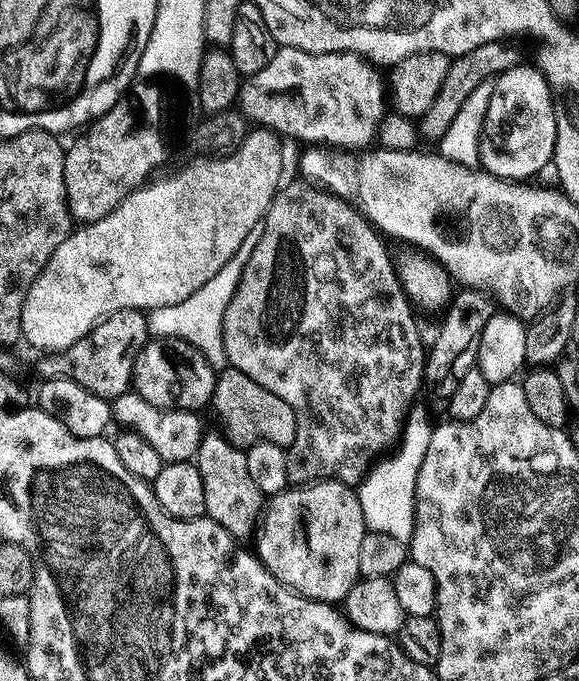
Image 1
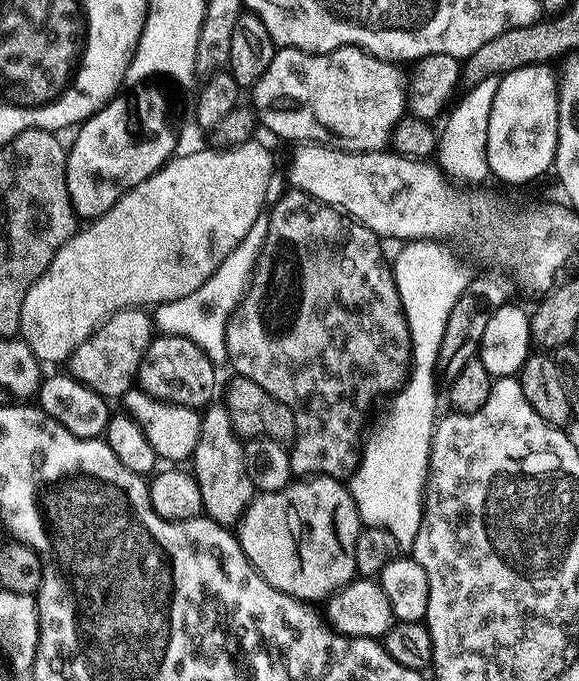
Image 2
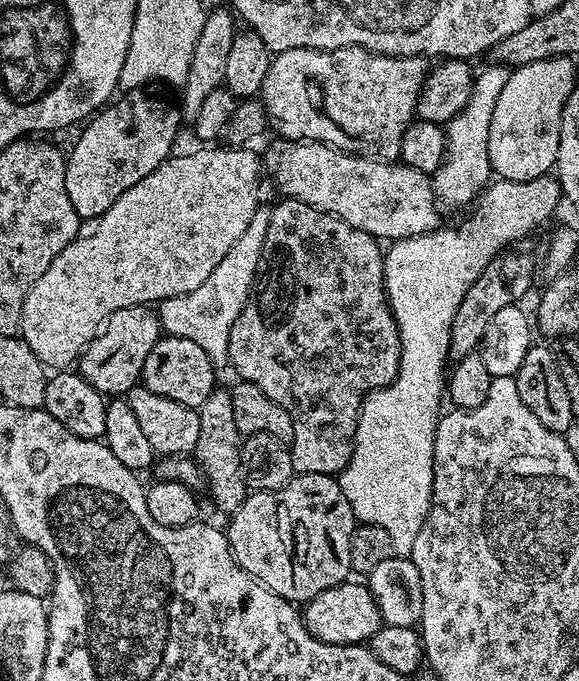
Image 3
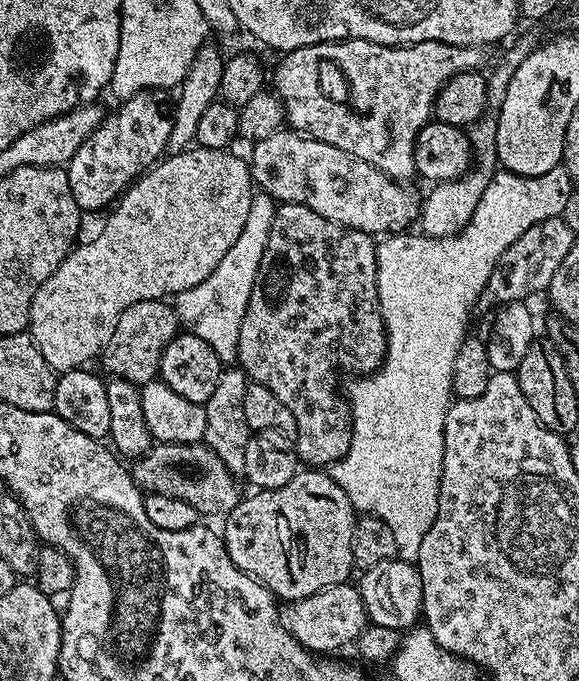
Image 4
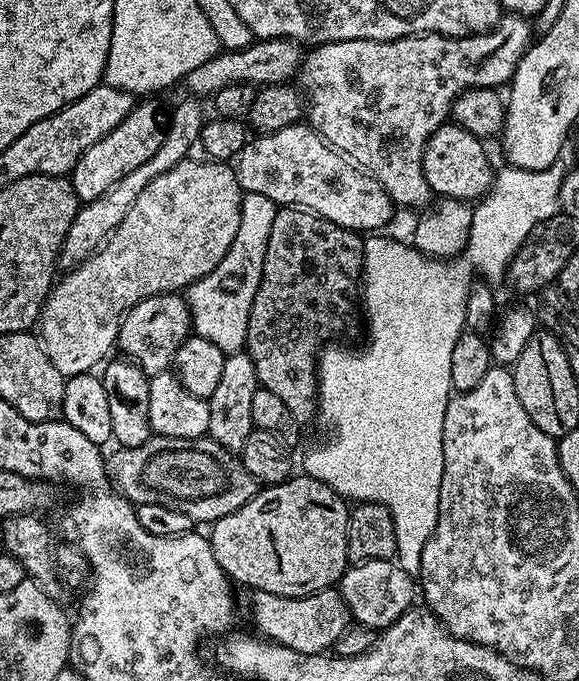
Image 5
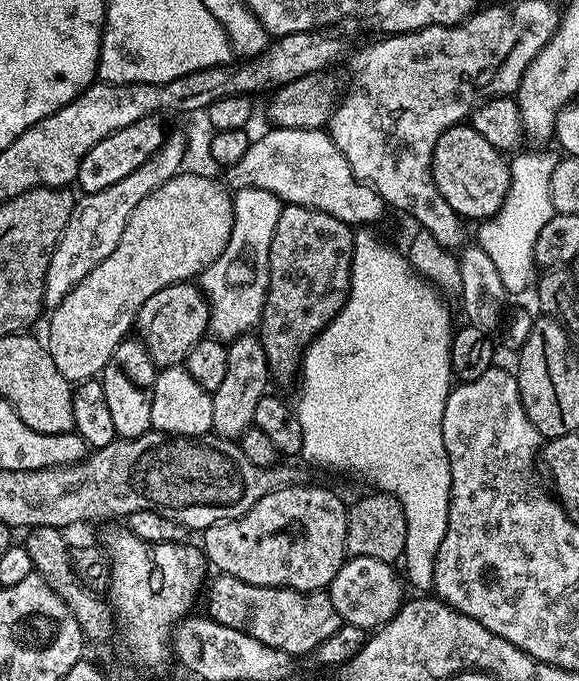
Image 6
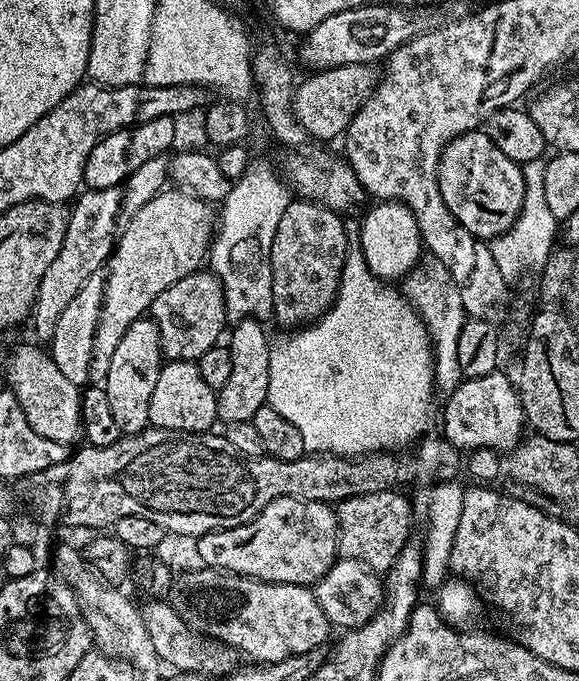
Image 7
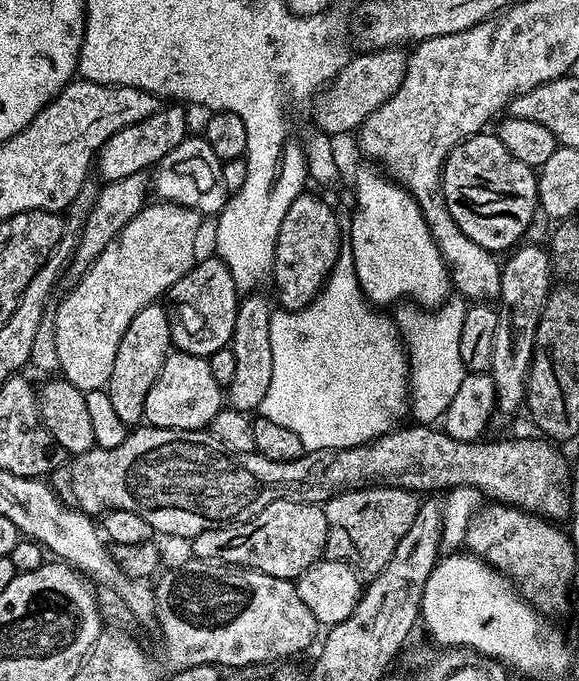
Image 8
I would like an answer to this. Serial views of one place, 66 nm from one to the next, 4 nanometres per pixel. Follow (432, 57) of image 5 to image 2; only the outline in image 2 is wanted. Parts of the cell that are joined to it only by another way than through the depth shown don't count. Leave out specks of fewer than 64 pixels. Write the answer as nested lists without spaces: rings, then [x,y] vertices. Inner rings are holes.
[[[280,48],[276,51],[274,54],[274,58],[270,62],[270,66],[266,66],[266,74],[262,74],[262,78],[266,78],[266,82],[270,84],[270,88],[272,88],[272,84],[274,84],[274,96],[282,96],[274,106],[276,106],[276,112],[270,112],[268,114],[268,118],[266,118],[266,123],[263,124],[263,127],[267,129],[267,131],[272,131],[274,135],[281,136],[284,140],[296,140],[295,142],[311,142],[314,144],[327,144],[329,148],[340,148],[343,150],[343,152],[379,152],[381,150],[387,149],[390,144],[390,139],[392,137],[392,127],[394,127],[397,122],[400,120],[400,117],[405,115],[406,112],[406,88],[404,85],[404,80],[402,77],[402,72],[400,76],[400,72],[395,63],[389,62],[387,60],[379,60],[376,56],[370,55],[369,52],[364,51],[363,48],[339,48],[338,50],[334,50],[333,52],[303,52],[302,50],[298,50],[297,48]]]

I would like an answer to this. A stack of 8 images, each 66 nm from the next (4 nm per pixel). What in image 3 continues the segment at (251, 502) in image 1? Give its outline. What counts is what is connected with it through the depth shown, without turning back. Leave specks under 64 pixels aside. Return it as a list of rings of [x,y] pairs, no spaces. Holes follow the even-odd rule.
[[[217,390],[206,398],[204,405],[198,410],[200,414],[200,429],[198,430],[198,446],[194,453],[198,461],[203,479],[208,484],[208,492],[212,500],[225,514],[238,511],[250,489],[244,483],[244,471],[240,461],[240,446],[242,433],[234,420],[232,394],[228,390]]]

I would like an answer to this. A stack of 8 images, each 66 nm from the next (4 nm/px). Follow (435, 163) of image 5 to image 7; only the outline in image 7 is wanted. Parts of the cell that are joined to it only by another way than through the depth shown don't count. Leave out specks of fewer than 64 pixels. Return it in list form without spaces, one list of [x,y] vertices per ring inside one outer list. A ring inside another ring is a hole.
[[[482,130],[462,134],[445,146],[438,166],[438,186],[442,190],[442,202],[450,206],[450,214],[454,214],[454,218],[458,218],[462,227],[470,230],[477,240],[489,242],[511,230],[513,222],[520,217],[526,194],[523,167],[506,158],[506,154],[502,154],[502,150],[498,150],[498,146],[494,146],[492,139]]]

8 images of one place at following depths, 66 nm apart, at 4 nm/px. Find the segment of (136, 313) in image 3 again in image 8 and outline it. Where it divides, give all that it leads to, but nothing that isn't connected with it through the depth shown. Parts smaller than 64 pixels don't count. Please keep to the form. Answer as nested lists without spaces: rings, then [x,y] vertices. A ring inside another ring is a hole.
[[[211,259],[195,263],[166,293],[173,349],[205,358],[231,345],[234,318],[241,302],[234,278],[230,278],[230,270],[220,259]]]

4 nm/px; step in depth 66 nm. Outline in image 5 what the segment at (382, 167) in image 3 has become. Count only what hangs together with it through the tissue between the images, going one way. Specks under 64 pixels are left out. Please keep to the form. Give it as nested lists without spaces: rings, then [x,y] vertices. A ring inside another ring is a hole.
[[[307,123],[291,124],[286,126],[286,130],[266,132],[249,139],[246,147],[236,157],[234,167],[240,187],[245,193],[262,194],[273,200],[278,206],[295,206],[315,212],[322,219],[348,228],[351,232],[372,234],[383,229],[380,227],[392,220],[394,205],[390,194],[386,194],[384,187],[371,176],[357,171],[352,161],[344,153],[337,152],[317,132],[312,131]]]

